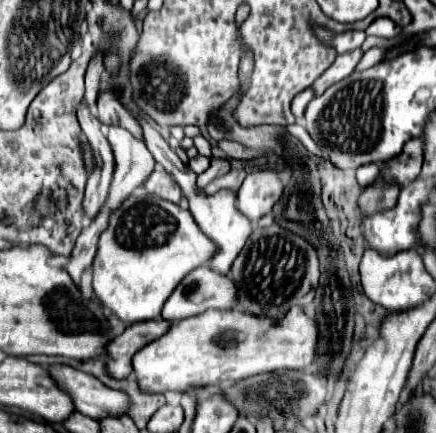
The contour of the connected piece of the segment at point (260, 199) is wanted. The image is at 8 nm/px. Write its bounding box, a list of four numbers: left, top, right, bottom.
[236,170,282,222]

